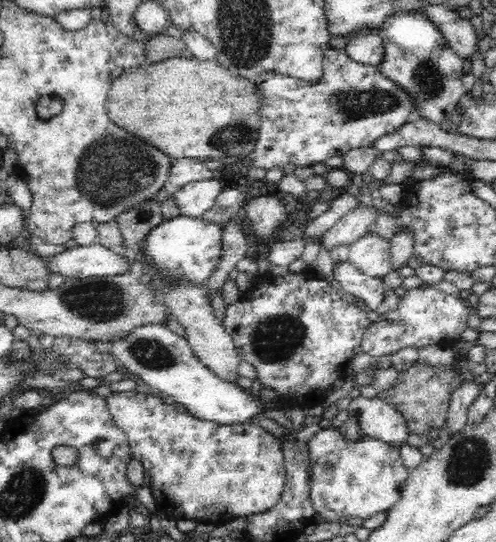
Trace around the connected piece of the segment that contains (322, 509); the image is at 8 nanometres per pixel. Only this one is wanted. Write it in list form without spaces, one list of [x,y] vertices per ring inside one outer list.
[[[333,426],[314,433],[307,446],[310,457],[308,460],[309,502],[323,522],[347,526],[347,522],[354,518],[366,520],[375,514],[387,512],[400,500],[410,471],[404,466],[399,447],[366,434],[360,440],[348,440],[338,428]]]

